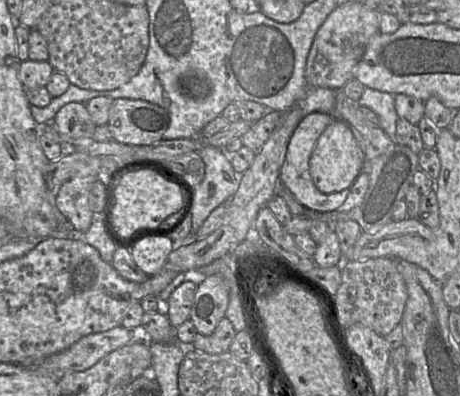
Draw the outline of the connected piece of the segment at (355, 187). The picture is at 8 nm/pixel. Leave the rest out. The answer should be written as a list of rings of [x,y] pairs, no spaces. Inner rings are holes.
[[[310,112],[303,116],[294,130],[287,145],[285,159],[280,170],[280,182],[304,207],[319,212],[350,211],[359,206],[368,190],[369,175],[361,171],[348,190],[335,193],[323,193],[317,189],[310,175],[309,160],[316,142],[324,129],[334,120],[323,112]]]

